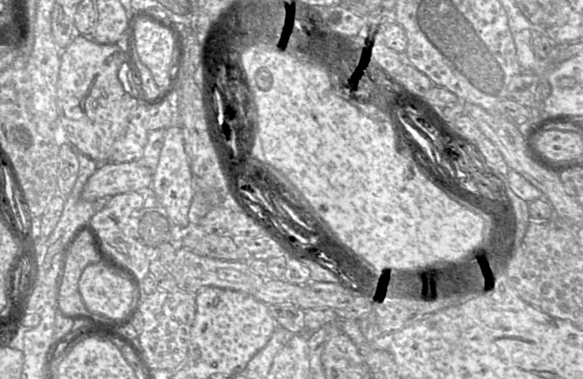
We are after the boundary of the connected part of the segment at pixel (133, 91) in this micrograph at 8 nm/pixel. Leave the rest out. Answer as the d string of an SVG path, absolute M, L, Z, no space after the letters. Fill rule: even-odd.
M79 35L61 53L57 81L57 110L68 142L97 163L107 163L115 143L126 132L131 114L138 104L144 106L143 96L138 91L138 70L129 56L117 44L99 44L91 37Z

